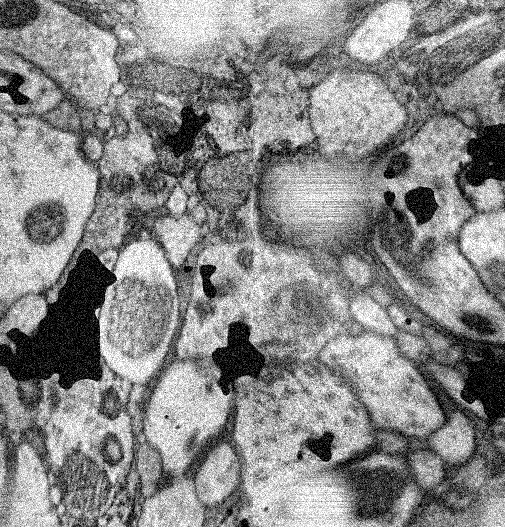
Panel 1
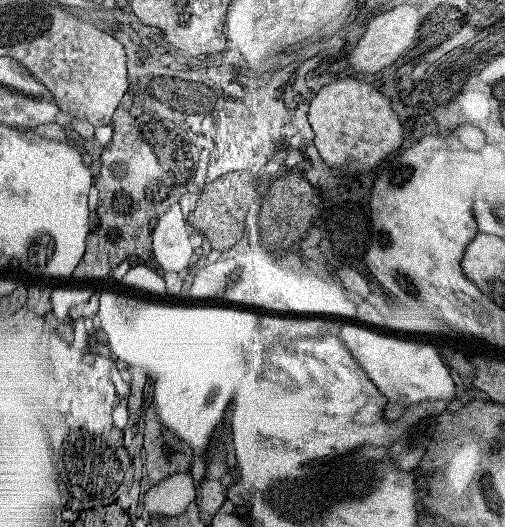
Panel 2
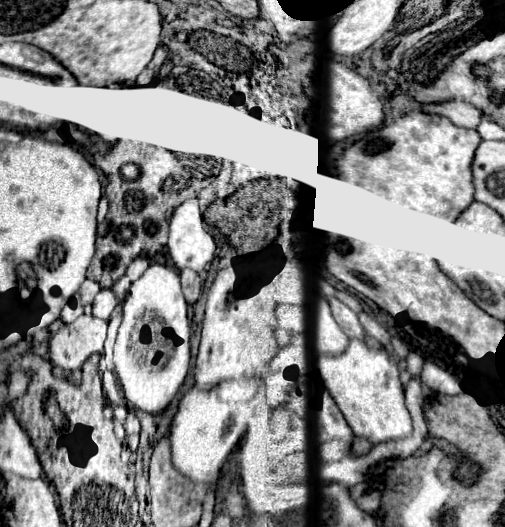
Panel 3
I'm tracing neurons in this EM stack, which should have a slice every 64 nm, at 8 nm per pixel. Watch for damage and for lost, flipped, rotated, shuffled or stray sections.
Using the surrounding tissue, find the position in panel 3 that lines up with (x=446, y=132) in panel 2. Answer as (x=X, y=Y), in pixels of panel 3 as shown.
(x=430, y=108)

